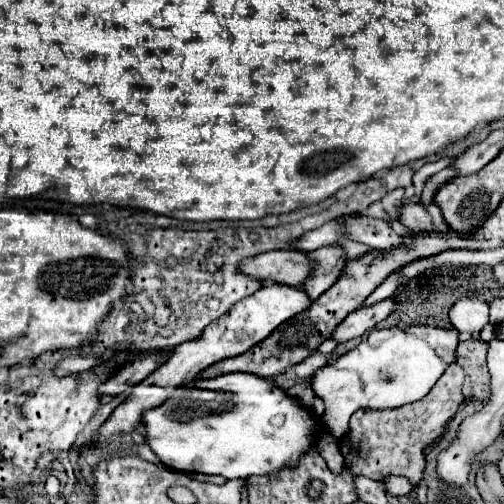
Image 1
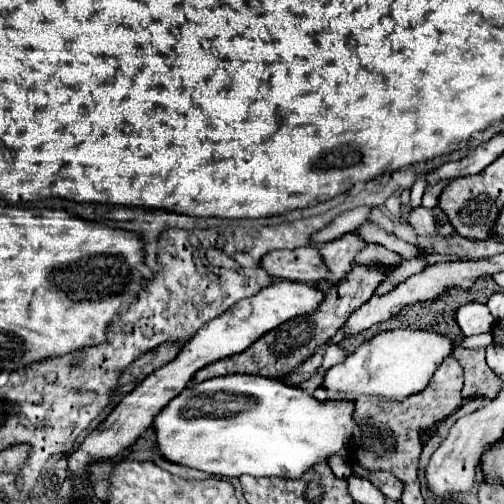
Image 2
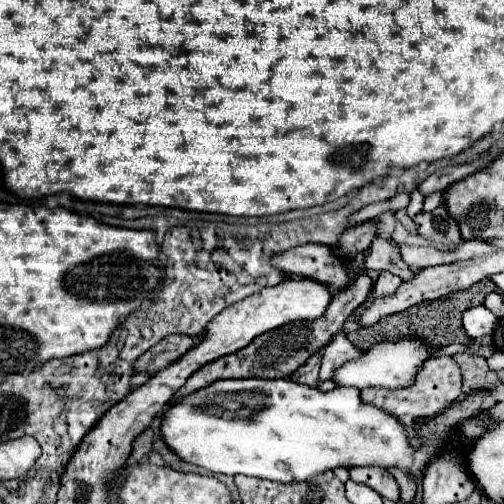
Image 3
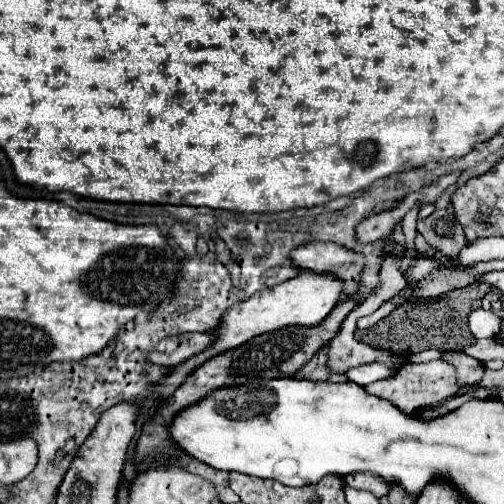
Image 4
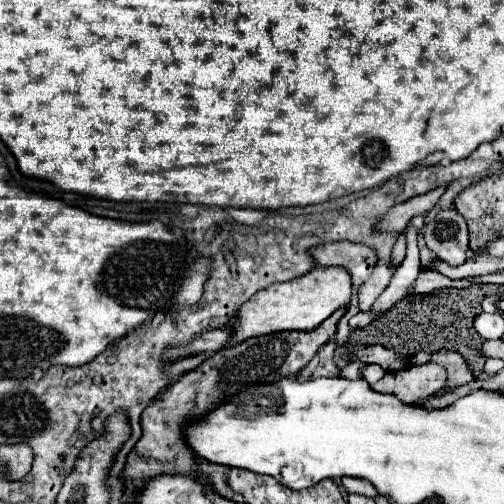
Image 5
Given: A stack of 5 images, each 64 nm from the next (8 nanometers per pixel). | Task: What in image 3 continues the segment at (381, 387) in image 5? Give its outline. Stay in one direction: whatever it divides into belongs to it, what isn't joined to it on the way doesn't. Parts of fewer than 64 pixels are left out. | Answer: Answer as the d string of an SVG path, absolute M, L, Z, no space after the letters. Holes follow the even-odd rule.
M440 356L440 358L432 358L428 364L424 364L424 368L420 370L420 376L416 378L416 384L412 384L412 388L400 390L400 392L384 392L384 388L368 388L364 392L360 392L360 398L366 404L372 404L384 412L388 412L390 416L394 416L406 430L408 436L408 444L412 448L420 448L420 438L414 432L414 426L420 420L428 420L430 416L434 418L436 414L444 412L448 408L448 404L452 406L454 402L458 402L462 398L462 374L460 374L460 366L456 364L456 360L452 356Z

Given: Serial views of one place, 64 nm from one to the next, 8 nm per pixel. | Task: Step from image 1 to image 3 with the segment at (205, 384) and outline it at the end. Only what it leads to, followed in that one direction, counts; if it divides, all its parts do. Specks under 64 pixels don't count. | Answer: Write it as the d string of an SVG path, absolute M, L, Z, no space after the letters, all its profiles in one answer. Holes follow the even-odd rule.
M238 378L238 380L216 380L176 404L172 404L162 416L162 438L166 446L184 462L210 470L214 474L244 474L276 482L304 482L310 476L334 470L338 466L398 466L412 472L416 478L422 474L426 464L442 450L444 440L414 450L406 442L406 432L398 420L388 416L384 410L364 404L356 388L334 388L320 392L316 388L290 382L290 380L262 380L262 378Z

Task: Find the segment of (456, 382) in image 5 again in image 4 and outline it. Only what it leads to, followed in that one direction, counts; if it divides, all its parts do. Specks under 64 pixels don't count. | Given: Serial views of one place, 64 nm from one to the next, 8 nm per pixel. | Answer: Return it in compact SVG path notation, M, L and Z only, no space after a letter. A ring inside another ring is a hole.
M444 352L442 358L448 360L458 370L458 384L462 388L476 386L486 372L486 366L480 360L470 358L464 352Z

